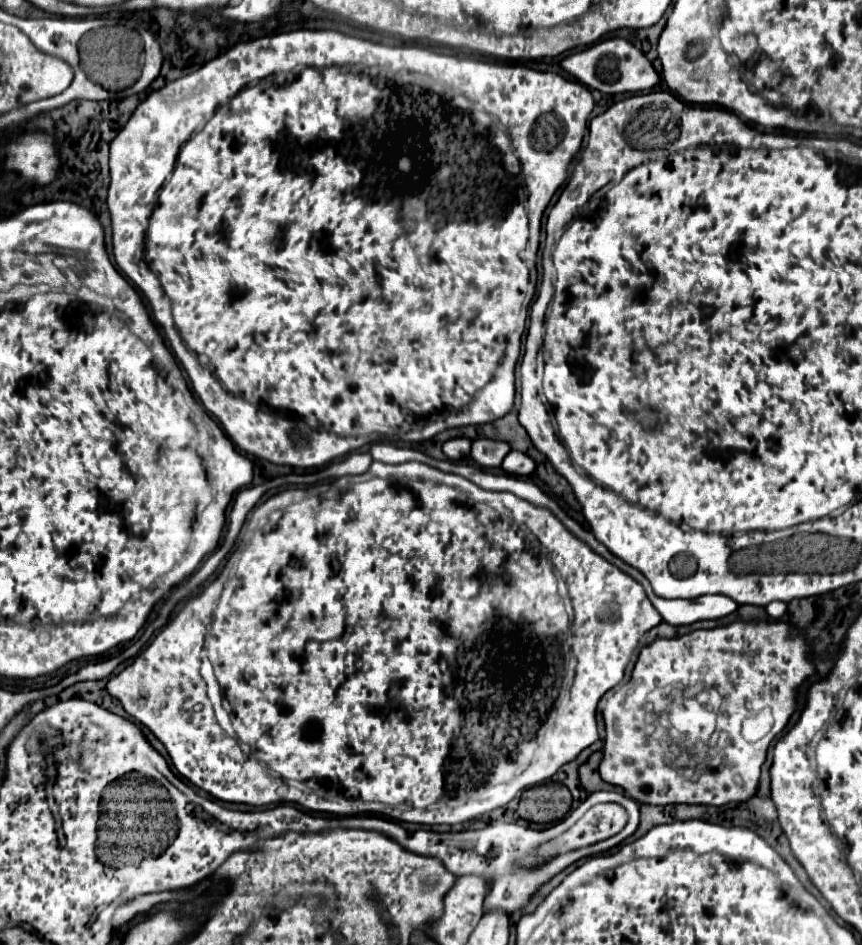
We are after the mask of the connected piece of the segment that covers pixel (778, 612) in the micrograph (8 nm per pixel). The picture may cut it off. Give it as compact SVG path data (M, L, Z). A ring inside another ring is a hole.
M773 601L765 607L769 618L779 620L787 612L787 604L781 601Z

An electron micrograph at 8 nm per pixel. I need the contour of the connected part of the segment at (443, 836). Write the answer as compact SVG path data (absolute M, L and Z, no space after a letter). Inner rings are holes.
M598 791L598 793L592 793L588 795L588 799L576 809L576 811L570 811L570 815L566 815L566 819L558 821L554 827L548 827L548 829L542 829L542 831L536 831L536 829L526 829L526 827L520 827L520 825L512 825L512 823L492 823L488 825L486 829L480 829L480 831L460 831L460 833L432 833L432 831L406 831L400 823L396 821L388 821L388 819L382 819L382 817L376 817L376 815L366 815L366 817L346 817L342 821L338 819L326 819L330 821L334 827L360 827L360 829L376 829L376 831L382 831L386 835L390 835L392 839L396 839L402 847L406 847L408 851L414 851L418 855L430 855L430 857L438 857L442 859L442 863L446 865L448 871L452 871L454 875L486 875L486 879L490 879L490 884L494 896L485 898L483 910L484 913L488 913L490 909L502 909L506 915L512 915L516 911L522 911L528 901L534 897L534 893L546 885L554 875L558 875L562 869L566 869L568 865L576 863L578 859L584 859L584 857L594 857L598 853L604 853L612 847L616 847L618 843L622 843L624 839L628 839L630 835L634 835L634 831L638 829L638 823L640 823L640 811L638 811L638 803L632 801L630 797L622 795L622 793L614 793L614 791ZM606 801L614 801L614 803L620 803L626 807L630 819L628 819L628 825L624 827L624 831L620 835L614 835L614 839L606 839L602 843L596 843L596 845L590 845L586 849L578 849L578 851L572 851L572 855L560 855L558 859L552 859L550 863L538 867L538 871L532 871L528 875L522 875L520 871L514 871L514 863L526 855L526 851L532 851L534 847L538 847L540 843L544 841L550 841L558 835L562 835L564 831L568 831L590 807L598 805L598 803L606 803Z

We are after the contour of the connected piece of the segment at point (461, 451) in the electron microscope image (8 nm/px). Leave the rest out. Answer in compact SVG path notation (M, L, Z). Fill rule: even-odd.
M458 437L458 439L450 439L444 443L444 453L448 459L454 459L454 461L462 461L470 455L470 445L472 441L466 439L466 437Z

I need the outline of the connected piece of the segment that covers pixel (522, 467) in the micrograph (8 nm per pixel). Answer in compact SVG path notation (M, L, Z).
M510 451L502 463L502 469L512 475L532 475L536 471L536 463L522 451Z

